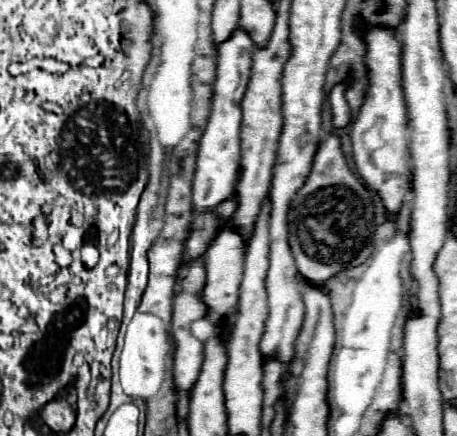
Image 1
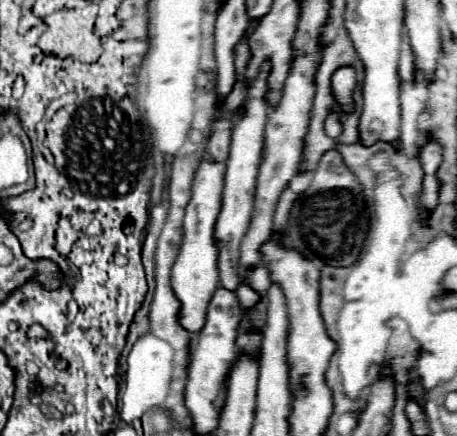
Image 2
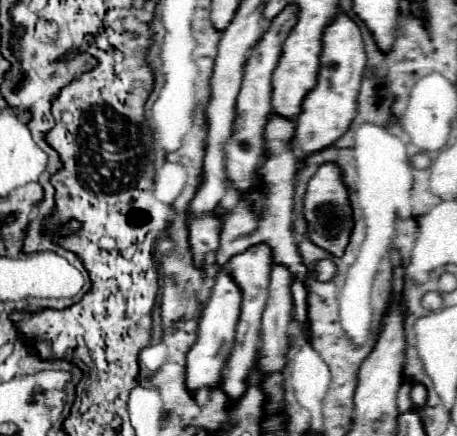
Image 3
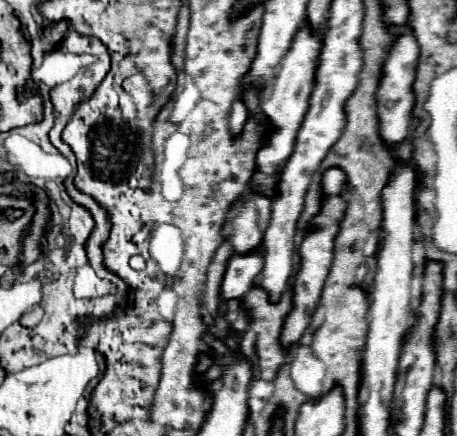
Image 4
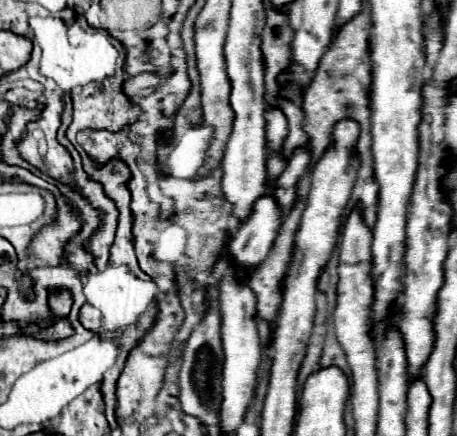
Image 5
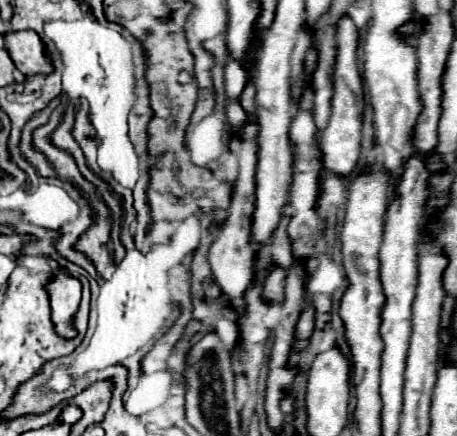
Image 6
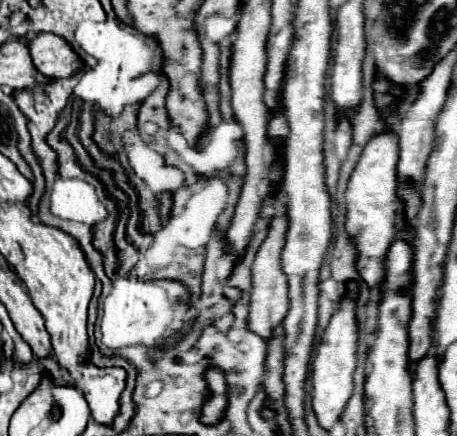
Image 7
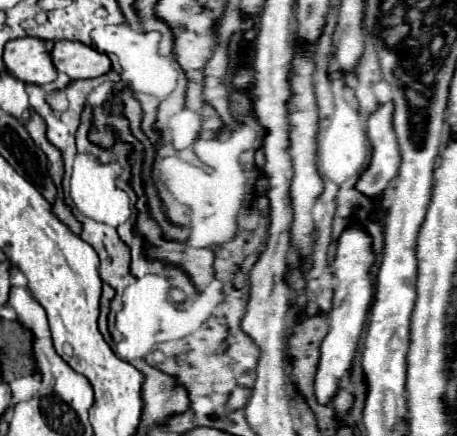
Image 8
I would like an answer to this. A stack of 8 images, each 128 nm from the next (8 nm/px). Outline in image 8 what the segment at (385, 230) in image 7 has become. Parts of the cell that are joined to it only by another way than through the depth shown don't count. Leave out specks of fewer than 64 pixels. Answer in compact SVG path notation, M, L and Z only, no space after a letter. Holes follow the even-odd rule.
M384 102L368 116L368 138L374 152L370 166L362 172L356 184L356 188L368 196L380 196L400 166L400 150L392 128L392 112L394 104Z

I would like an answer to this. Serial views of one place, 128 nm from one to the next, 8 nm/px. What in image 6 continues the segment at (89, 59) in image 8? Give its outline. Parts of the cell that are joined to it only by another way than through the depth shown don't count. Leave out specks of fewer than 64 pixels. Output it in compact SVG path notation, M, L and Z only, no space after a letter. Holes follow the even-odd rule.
M34 30L10 32L4 38L6 38L6 48L12 60L16 60L16 68L22 74L34 76L34 74L48 74L54 70L46 44Z

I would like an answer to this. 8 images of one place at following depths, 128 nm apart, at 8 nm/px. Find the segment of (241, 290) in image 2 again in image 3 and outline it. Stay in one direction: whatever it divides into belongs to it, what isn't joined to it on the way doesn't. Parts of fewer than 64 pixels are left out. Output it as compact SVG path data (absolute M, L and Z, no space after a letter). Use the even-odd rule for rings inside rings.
M264 242L254 244L246 252L240 252L240 254L230 258L230 274L242 290L242 314L240 314L238 328L236 328L236 342L234 342L234 348L232 348L232 356L226 364L224 382L222 382L222 388L228 392L230 398L240 398L244 394L244 390L246 390L244 380L246 380L248 372L252 370L252 366L256 362L256 356L258 356L260 320L262 320L262 312L264 312L264 306L266 306L266 298L268 298L270 266L272 266L272 254L270 254L268 244L264 244Z

